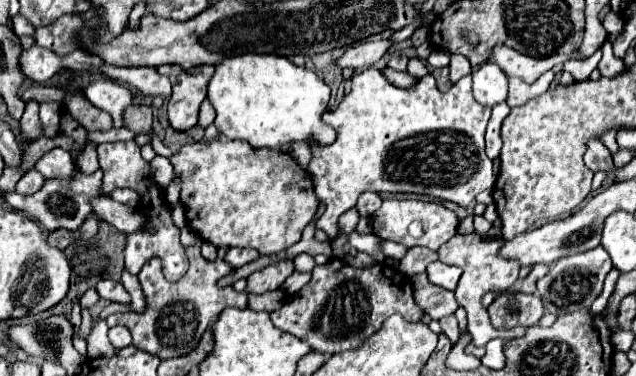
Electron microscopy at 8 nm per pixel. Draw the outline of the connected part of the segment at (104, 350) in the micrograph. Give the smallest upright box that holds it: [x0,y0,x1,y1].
[87,322,117,358]

